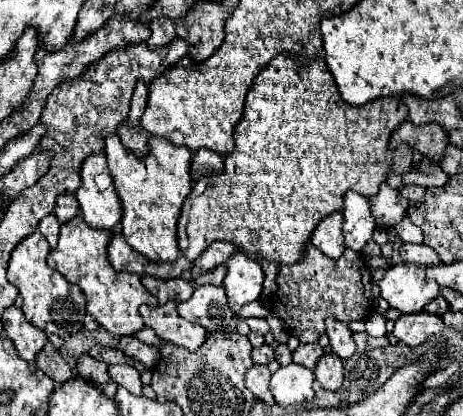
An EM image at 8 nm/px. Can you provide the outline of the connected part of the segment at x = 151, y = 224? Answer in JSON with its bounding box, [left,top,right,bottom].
[105,134,193,260]

